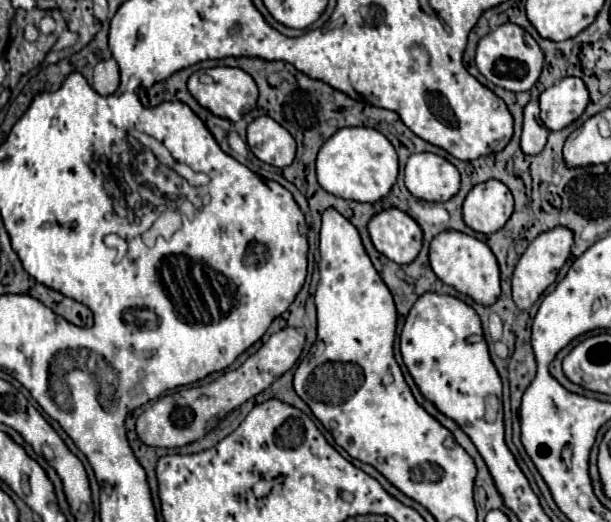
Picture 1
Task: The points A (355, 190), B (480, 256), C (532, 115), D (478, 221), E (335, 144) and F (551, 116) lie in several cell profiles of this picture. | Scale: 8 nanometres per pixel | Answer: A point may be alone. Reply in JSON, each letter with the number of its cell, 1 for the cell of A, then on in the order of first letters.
{"A":1,"B":2,"C":3,"D":4,"E":1,"F":5}

